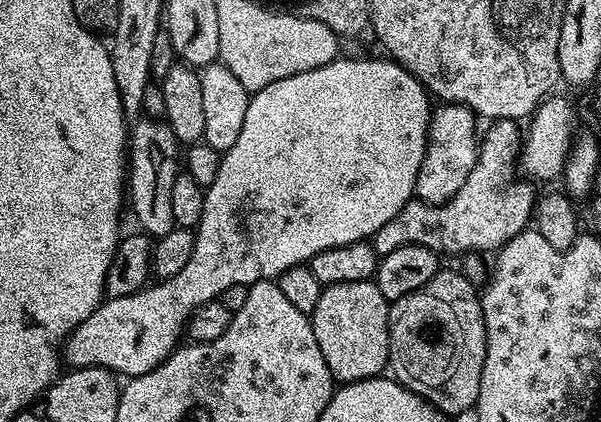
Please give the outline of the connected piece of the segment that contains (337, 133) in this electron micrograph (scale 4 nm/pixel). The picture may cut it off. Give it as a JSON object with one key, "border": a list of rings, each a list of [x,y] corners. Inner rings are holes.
{"border":[[[339,55],[323,67],[315,67],[311,71],[303,71],[299,75],[279,79],[275,83],[263,87],[258,93],[252,94],[239,137],[235,140],[235,145],[225,151],[218,160],[217,178],[205,189],[203,215],[201,222],[195,226],[195,247],[191,251],[191,259],[187,259],[187,267],[183,267],[183,271],[179,271],[174,277],[158,280],[153,283],[157,285],[150,284],[148,287],[140,289],[138,293],[102,300],[100,307],[91,311],[91,315],[87,315],[87,319],[83,319],[83,323],[79,323],[79,327],[72,329],[69,336],[65,338],[64,364],[74,369],[86,369],[89,365],[98,365],[101,369],[112,369],[114,374],[125,379],[143,375],[147,371],[159,367],[159,363],[166,361],[173,350],[178,348],[179,342],[182,340],[180,337],[183,337],[189,324],[189,316],[203,303],[218,300],[221,293],[227,291],[227,287],[250,286],[257,281],[266,280],[270,276],[269,269],[276,270],[278,268],[277,261],[304,265],[316,253],[322,253],[328,249],[338,249],[356,241],[369,241],[375,235],[375,231],[379,231],[379,227],[391,223],[391,219],[395,219],[395,215],[399,215],[399,211],[403,211],[405,204],[414,200],[415,197],[419,167],[425,158],[425,149],[429,146],[429,118],[431,116],[429,101],[431,102],[431,97],[420,79],[408,73],[398,61],[381,57]]]}

